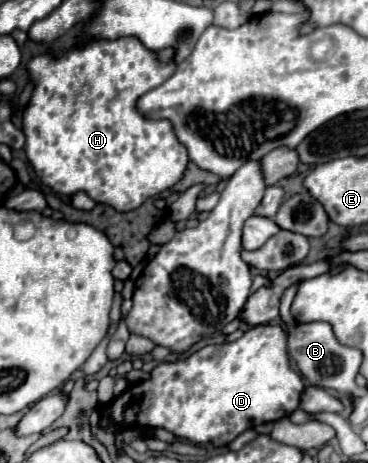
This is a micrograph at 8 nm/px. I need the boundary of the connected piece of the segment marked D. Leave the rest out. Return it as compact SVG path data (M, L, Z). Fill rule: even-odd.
M263 324L247 330L235 342L205 346L199 352L191 354L187 360L173 364L159 364L151 372L149 380L131 386L101 410L101 426L113 422L125 426L139 424L147 428L165 428L177 438L185 438L193 444L211 442L215 446L225 446L249 428L289 416L293 410L297 410L303 388L305 386L301 376L291 368L289 362L285 330L277 324Z

